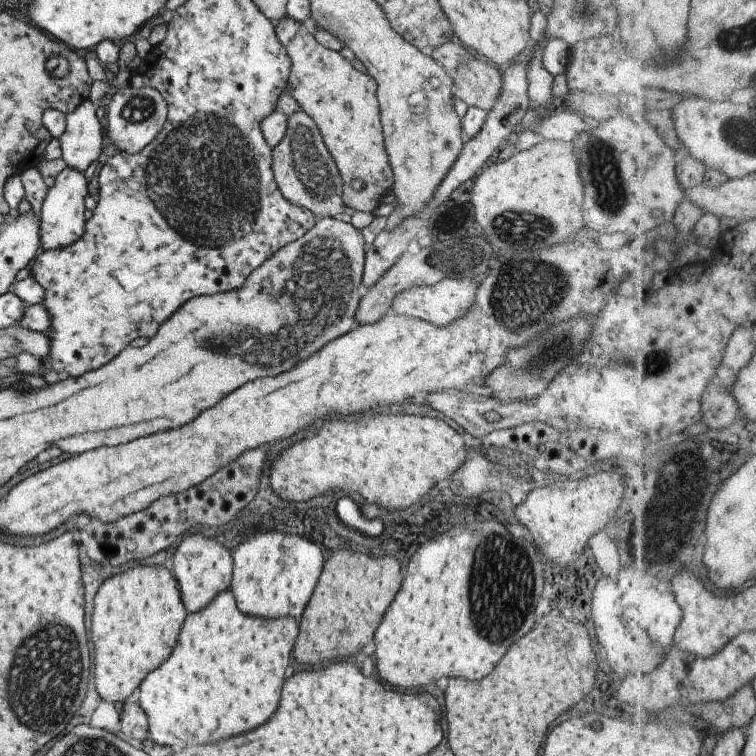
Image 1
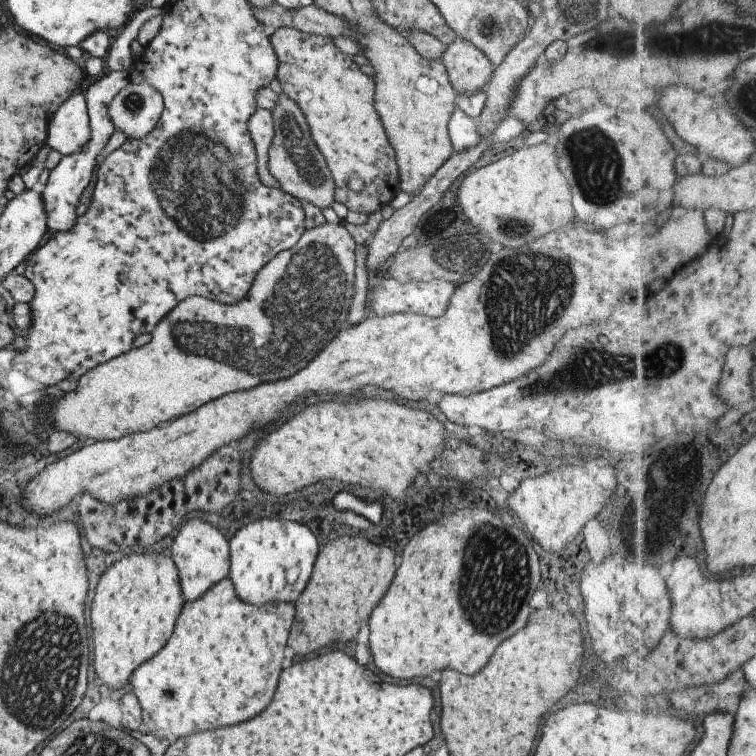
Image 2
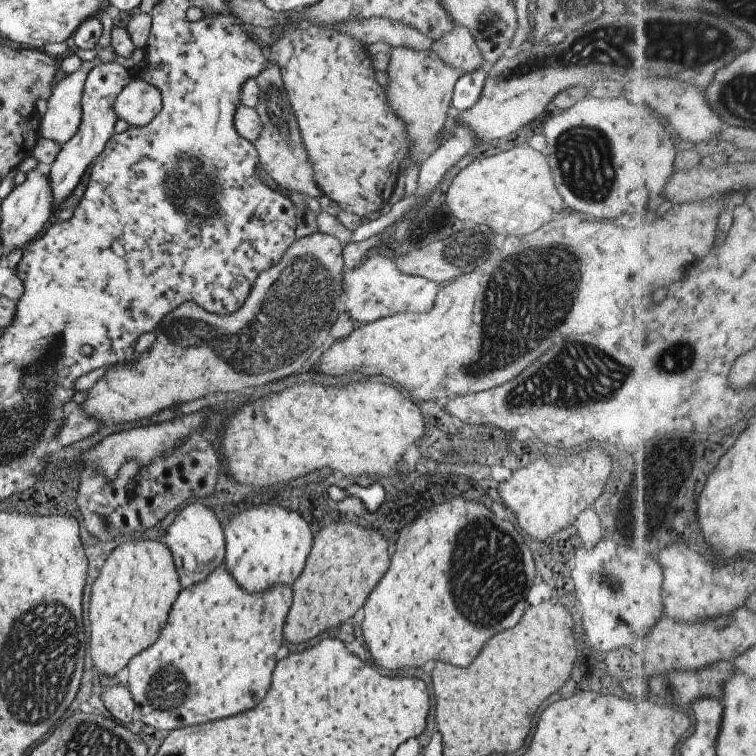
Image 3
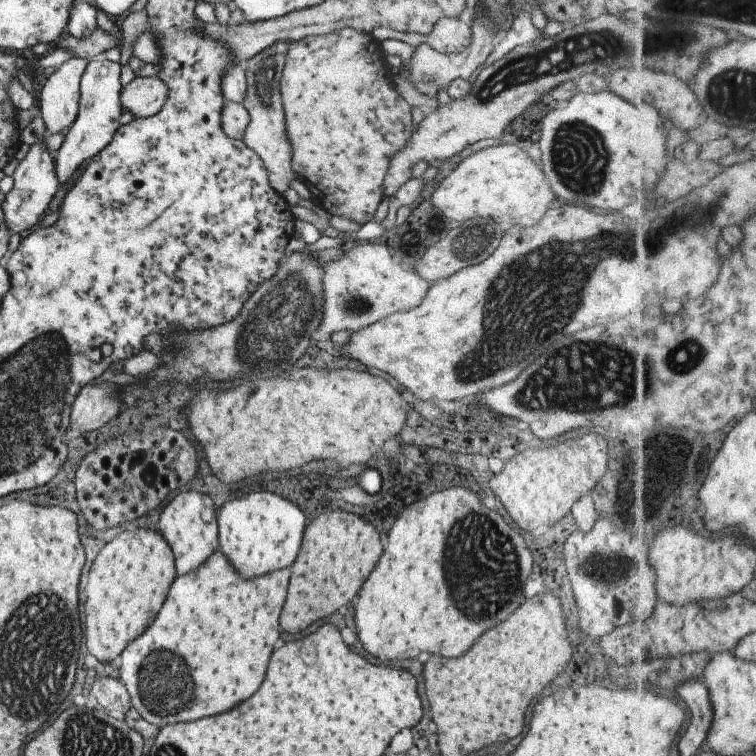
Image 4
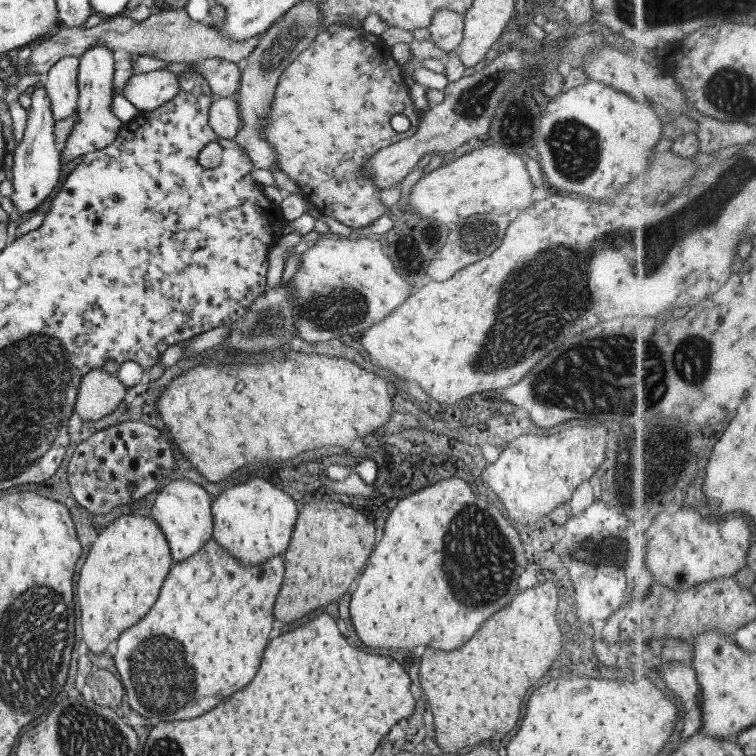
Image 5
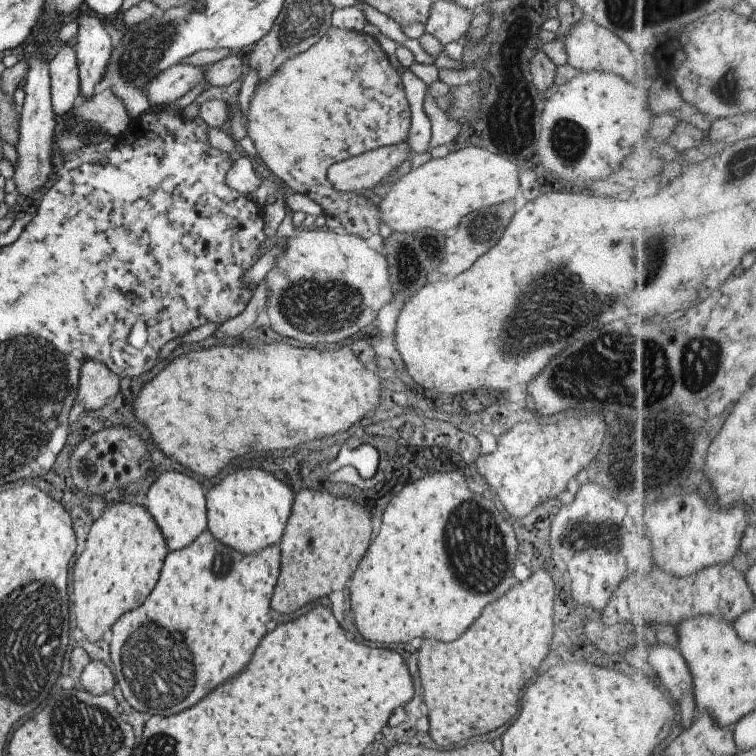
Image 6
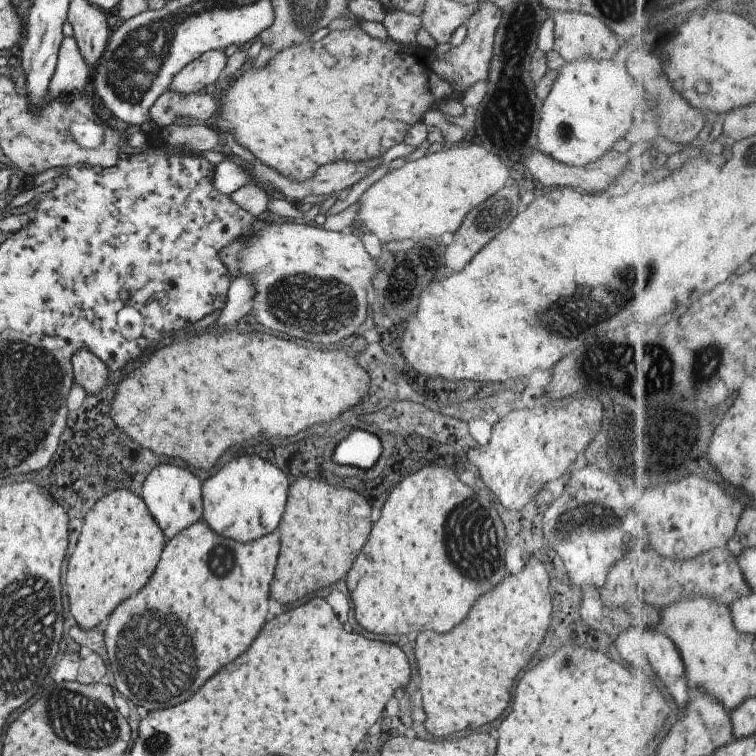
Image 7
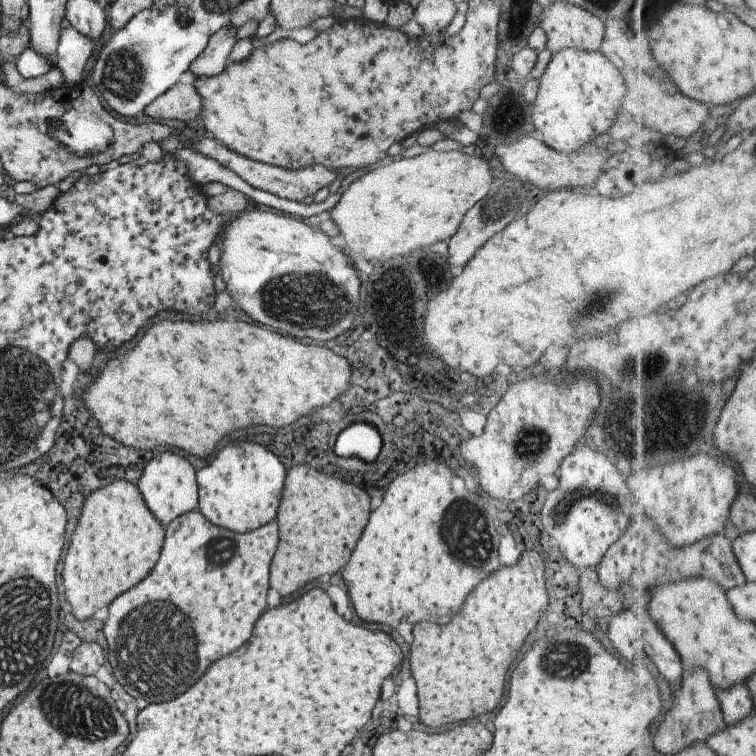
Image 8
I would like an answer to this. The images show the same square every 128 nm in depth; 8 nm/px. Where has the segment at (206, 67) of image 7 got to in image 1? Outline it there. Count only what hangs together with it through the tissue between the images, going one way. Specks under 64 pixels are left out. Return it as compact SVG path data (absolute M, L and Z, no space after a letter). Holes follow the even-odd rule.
M118 81L118 91L110 98L110 104L107 106L104 134L107 135L107 142L112 144L118 153L138 154L156 138L167 119L166 99L153 87L137 89L125 81Z

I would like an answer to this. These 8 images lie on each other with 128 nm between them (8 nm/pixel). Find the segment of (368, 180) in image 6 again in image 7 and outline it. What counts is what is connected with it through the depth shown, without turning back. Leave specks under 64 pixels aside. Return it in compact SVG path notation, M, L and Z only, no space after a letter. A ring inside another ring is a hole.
M374 158L374 160L366 160L366 162L348 162L346 160L338 160L334 163L324 164L324 166L320 166L318 170L316 170L316 174L310 178L310 180L304 180L304 182L296 182L296 180L288 180L286 176L280 176L280 172L274 170L274 168L270 168L270 166L265 166L264 164L256 161L254 164L252 179L253 182L260 184L266 190L275 190L277 192L277 196L282 199L286 199L290 202L298 202L302 200L305 196L309 194L322 196L328 194L334 194L336 192L342 192L346 190L346 188L351 188L353 184L356 182L360 182L363 178L370 176L372 172L375 171L378 164L380 164L381 158Z

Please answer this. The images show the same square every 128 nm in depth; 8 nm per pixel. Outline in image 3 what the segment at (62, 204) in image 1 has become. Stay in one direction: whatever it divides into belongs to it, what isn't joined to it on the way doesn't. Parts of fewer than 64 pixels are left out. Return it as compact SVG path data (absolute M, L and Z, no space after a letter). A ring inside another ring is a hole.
M102 63L90 69L86 77L81 105L83 108L82 122L80 123L78 132L66 143L62 145L57 159L51 164L47 170L51 193L53 194L54 212L58 212L56 205L62 204L78 184L82 180L82 176L86 174L88 166L94 162L97 156L105 149L106 143L114 134L114 125L117 116L114 112L113 104L115 98L124 90L124 87L131 81L134 71L115 63Z

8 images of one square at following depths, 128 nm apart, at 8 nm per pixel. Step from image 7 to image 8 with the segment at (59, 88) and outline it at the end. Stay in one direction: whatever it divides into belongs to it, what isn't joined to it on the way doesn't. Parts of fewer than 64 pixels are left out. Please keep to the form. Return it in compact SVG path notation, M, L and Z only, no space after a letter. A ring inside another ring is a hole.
M70 26L60 30L54 60L55 66L62 72L66 85L75 87L82 84L82 74L90 56L94 53L94 47L94 42L82 36L76 28Z

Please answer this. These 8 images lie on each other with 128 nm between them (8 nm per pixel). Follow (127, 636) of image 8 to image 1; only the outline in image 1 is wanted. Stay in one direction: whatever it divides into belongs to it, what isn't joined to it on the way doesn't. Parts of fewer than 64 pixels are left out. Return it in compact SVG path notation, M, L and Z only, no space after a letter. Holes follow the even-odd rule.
M230 589L216 595L208 608L192 615L188 613L172 656L160 668L148 673L139 686L138 704L147 716L149 738L156 744L181 751L191 746L216 744L264 724L278 708L298 633L298 621L292 617L268 620L244 614Z

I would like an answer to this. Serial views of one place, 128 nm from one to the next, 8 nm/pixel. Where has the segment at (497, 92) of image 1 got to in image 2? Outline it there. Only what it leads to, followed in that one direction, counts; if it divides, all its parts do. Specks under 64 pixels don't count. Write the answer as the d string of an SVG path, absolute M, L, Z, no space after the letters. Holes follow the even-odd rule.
M456 38L447 46L442 64L456 94L480 93L495 67L488 57L467 40Z

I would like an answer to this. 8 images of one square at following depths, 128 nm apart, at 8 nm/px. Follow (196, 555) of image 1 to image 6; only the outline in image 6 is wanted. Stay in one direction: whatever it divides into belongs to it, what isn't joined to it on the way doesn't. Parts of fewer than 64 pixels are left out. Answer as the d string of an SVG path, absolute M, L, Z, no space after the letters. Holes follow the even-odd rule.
M177 471L160 475L147 492L147 509L164 535L167 549L179 551L190 546L207 529L207 496L200 482Z

